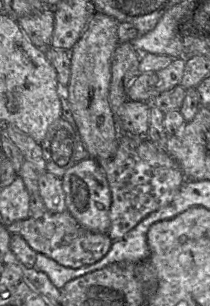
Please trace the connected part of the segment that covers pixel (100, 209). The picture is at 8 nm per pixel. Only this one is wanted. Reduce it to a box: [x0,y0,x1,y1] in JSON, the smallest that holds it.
[62,156,112,234]

